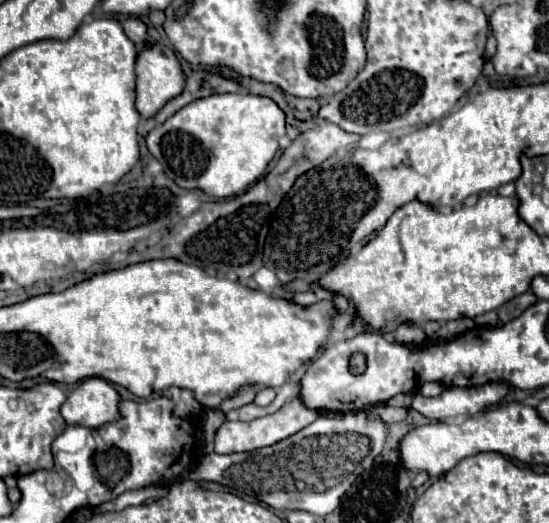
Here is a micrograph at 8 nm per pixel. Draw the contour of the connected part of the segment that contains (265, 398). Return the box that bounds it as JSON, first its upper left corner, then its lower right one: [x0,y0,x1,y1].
[253,388,275,406]

